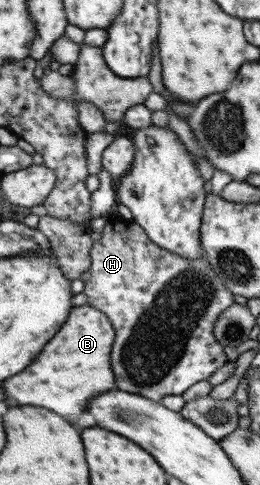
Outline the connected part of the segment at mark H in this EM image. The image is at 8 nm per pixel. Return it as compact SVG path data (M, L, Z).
M110 218L101 233L102 237L100 237L100 240L94 241L90 253L91 266L85 278L83 293L88 296L88 305L98 308L103 314L106 314L115 329L112 369L114 369L114 377L116 377L116 387L122 389L122 391L128 391L128 393L142 395L142 397L155 402L161 402L162 398L166 396L181 396L192 385L208 379L227 362L224 346L214 337L213 329L218 316L234 303L234 294L225 286L224 279L222 279L220 273L204 257L202 259L188 260L180 257L180 255L174 255L174 253L170 253L170 251L166 251L162 247L158 247L156 243L152 243L153 241L148 237L146 231L133 220Z

